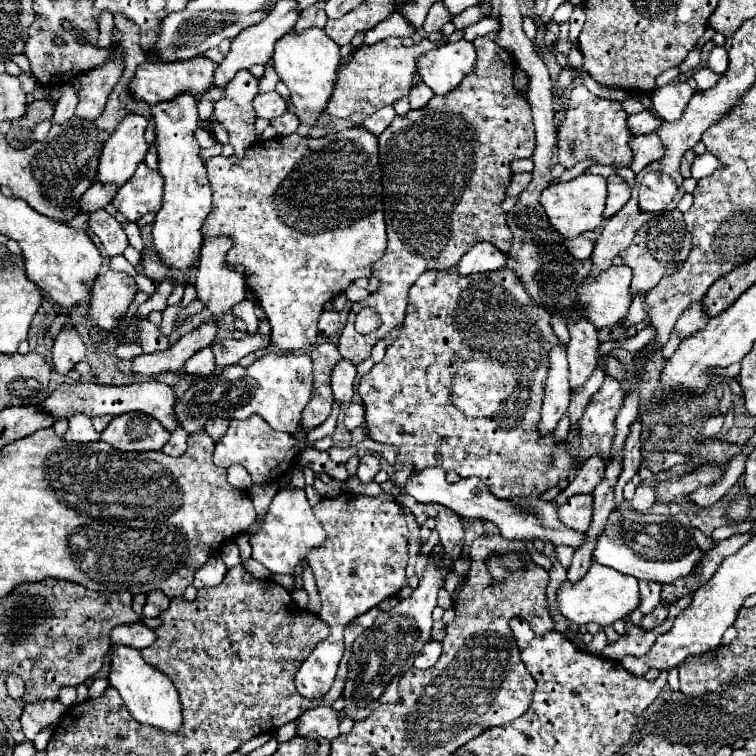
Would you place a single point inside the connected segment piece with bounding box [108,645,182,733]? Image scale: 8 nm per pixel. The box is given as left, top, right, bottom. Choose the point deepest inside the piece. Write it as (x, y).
(149, 695)

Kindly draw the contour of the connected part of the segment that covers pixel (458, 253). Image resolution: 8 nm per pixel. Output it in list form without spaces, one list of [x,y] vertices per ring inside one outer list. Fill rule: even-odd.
[[[492,31],[484,37],[474,39],[476,49],[476,65],[470,75],[462,79],[458,89],[450,91],[446,97],[434,95],[426,109],[418,109],[416,117],[400,117],[386,127],[386,131],[378,137],[380,141],[380,165],[382,165],[382,201],[384,201],[384,219],[388,233],[386,253],[372,265],[372,277],[380,281],[378,291],[368,295],[364,301],[352,303],[348,323],[340,333],[338,349],[344,359],[360,363],[370,357],[372,347],[384,339],[392,329],[400,327],[406,317],[408,307],[408,291],[420,277],[420,273],[428,269],[450,269],[458,265],[466,249],[478,241],[488,241],[504,253],[510,251],[512,233],[506,223],[506,213],[502,211],[502,201],[506,199],[506,187],[512,179],[510,163],[516,159],[532,157],[536,141],[534,141],[534,125],[532,111],[528,101],[518,93],[514,93],[512,75],[516,71],[516,61],[512,53],[502,49],[496,43],[498,31]],[[374,307],[380,315],[382,325],[376,333],[360,335],[354,329],[354,317],[360,309]]]

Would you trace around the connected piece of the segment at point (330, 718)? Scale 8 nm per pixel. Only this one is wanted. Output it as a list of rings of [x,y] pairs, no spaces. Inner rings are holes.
[[[320,705],[306,711],[300,719],[298,735],[308,739],[336,739],[340,735],[340,717],[332,705]]]

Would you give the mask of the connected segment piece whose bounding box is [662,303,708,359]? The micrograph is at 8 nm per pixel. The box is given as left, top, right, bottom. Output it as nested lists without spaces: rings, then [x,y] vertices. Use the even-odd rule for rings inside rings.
[[[692,305],[692,309],[686,309],[686,313],[682,313],[682,317],[678,317],[676,325],[674,325],[674,333],[670,333],[670,341],[664,345],[662,349],[662,357],[668,359],[674,349],[678,347],[678,341],[682,341],[682,337],[688,337],[690,333],[696,333],[698,329],[702,329],[702,325],[706,325],[708,317],[704,311],[704,305]]]

